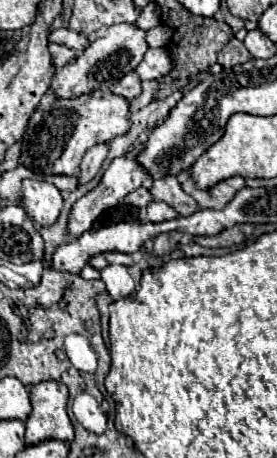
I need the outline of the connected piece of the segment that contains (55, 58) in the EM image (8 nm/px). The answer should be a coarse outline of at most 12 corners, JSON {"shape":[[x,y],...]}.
{"shape":[[50,44],[56,68],[66,66],[76,56],[74,50]]}

